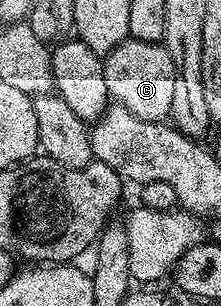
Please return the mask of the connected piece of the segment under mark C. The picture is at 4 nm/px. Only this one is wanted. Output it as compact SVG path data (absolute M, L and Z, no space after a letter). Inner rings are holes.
M128 38L104 56L107 93L113 103L123 105L139 121L166 122L172 116L171 101L175 97L175 61L161 43L148 43Z

